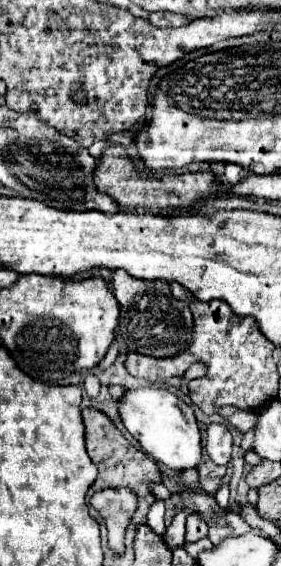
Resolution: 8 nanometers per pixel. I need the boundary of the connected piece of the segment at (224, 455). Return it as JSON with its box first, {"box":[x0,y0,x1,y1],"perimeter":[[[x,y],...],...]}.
{"box":[205,422,233,464],"perimeter":[[[213,422],[207,426],[205,450],[215,464],[227,464],[231,460],[231,446],[233,446],[233,438],[225,428],[225,424]]]}

